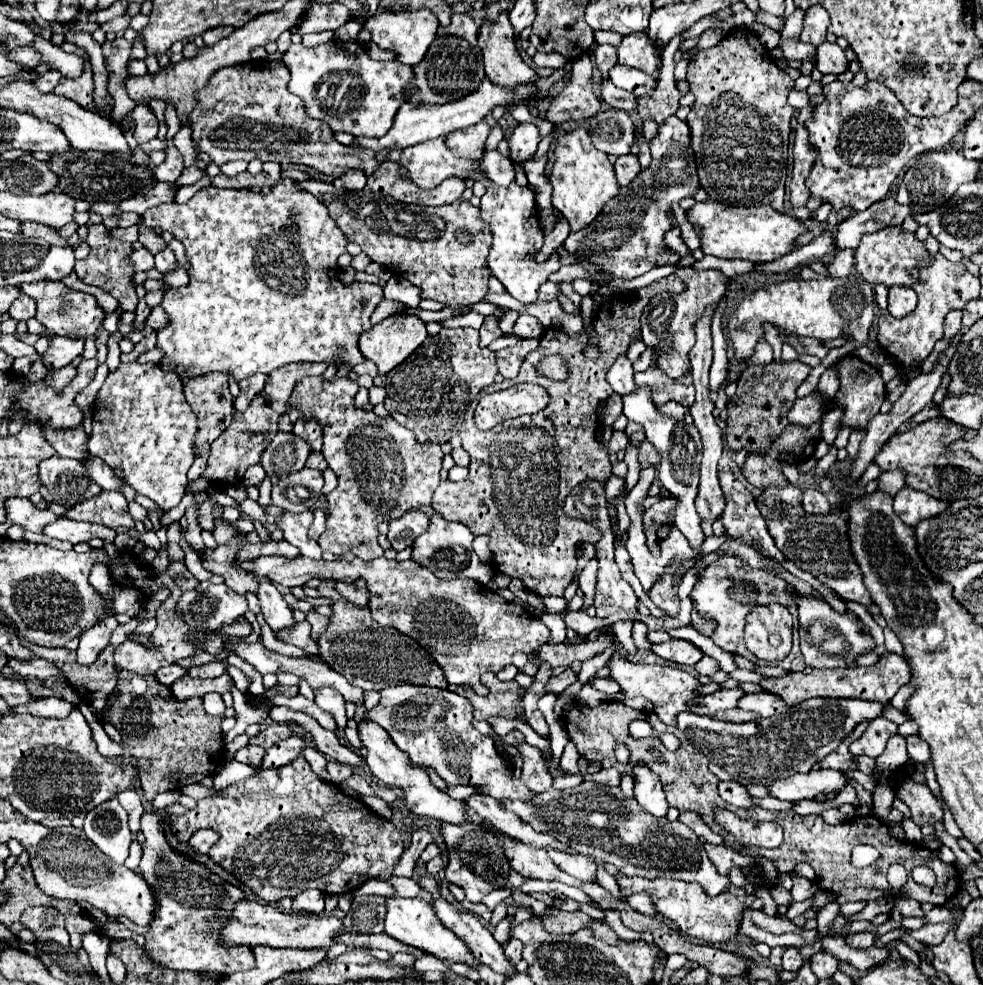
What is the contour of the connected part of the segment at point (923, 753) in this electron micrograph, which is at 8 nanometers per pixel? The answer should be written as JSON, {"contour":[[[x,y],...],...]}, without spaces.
{"contour":[[[906,736],[908,744],[908,756],[914,758],[916,762],[930,762],[930,746],[920,740],[918,736]]]}

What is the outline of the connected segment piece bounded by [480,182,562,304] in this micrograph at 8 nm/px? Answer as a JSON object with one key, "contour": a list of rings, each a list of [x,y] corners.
{"contour":[[[512,182],[506,188],[492,184],[490,188],[486,188],[486,194],[482,196],[480,210],[482,210],[482,218],[490,222],[492,236],[498,242],[492,246],[492,250],[488,254],[490,270],[504,284],[504,288],[510,296],[514,296],[522,304],[536,302],[538,300],[538,288],[548,280],[548,274],[556,272],[562,264],[560,264],[558,254],[550,256],[542,264],[538,264],[534,260],[526,260],[526,256],[530,252],[538,252],[542,248],[542,242],[544,242],[538,220],[536,220],[536,216],[530,214],[530,210],[536,210],[534,192],[530,188],[520,188],[516,182]]]}

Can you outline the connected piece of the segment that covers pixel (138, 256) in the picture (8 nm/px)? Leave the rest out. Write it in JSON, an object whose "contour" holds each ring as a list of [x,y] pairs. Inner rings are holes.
{"contour":[[[140,248],[130,254],[130,262],[134,264],[134,272],[146,272],[154,266],[154,256],[146,248]]]}

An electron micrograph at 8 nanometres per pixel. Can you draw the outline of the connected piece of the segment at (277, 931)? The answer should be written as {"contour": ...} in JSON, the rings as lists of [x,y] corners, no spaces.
{"contour":[[[240,902],[236,904],[230,924],[222,930],[222,938],[226,944],[250,944],[250,946],[272,946],[272,948],[332,948],[334,944],[344,944],[348,948],[364,948],[364,950],[386,950],[390,954],[404,952],[412,954],[414,958],[428,956],[426,952],[420,952],[420,948],[412,948],[406,944],[400,944],[396,938],[390,938],[388,934],[372,934],[372,936],[360,936],[354,932],[342,930],[342,920],[328,914],[304,914],[304,912],[282,912],[276,904],[260,904],[260,902]]]}

